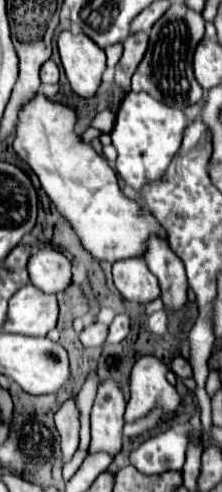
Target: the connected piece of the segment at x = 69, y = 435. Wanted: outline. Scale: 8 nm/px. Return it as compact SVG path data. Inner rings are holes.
M74 398L66 400L60 410L56 412L56 428L62 436L62 464L68 464L78 448L78 412L74 406Z

